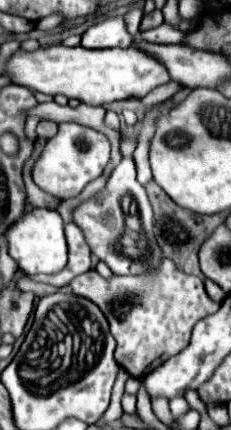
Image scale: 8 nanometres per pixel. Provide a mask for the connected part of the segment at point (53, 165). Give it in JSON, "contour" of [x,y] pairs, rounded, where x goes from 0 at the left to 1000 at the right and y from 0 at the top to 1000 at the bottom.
{"contour":[[[255,288],[255,307],[195,335],[177,367],[152,377],[143,423],[255,465],[325,460],[394,419],[437,409],[472,367],[481,330],[446,307],[351,288]]]}

